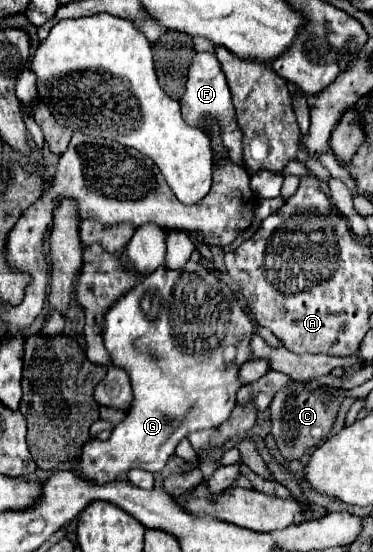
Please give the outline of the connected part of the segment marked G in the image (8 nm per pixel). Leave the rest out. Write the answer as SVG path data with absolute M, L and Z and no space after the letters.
M188 260L182 270L158 268L148 274L142 284L110 308L104 320L104 346L110 352L112 362L124 368L130 376L134 392L132 408L106 442L94 438L82 446L78 466L74 468L74 472L78 472L76 476L94 484L108 484L122 478L124 472L132 468L158 472L174 454L176 444L190 432L218 428L226 422L236 404L236 392L244 386L238 372L240 366L252 358L252 334L254 324L244 312L240 300L204 264Z

